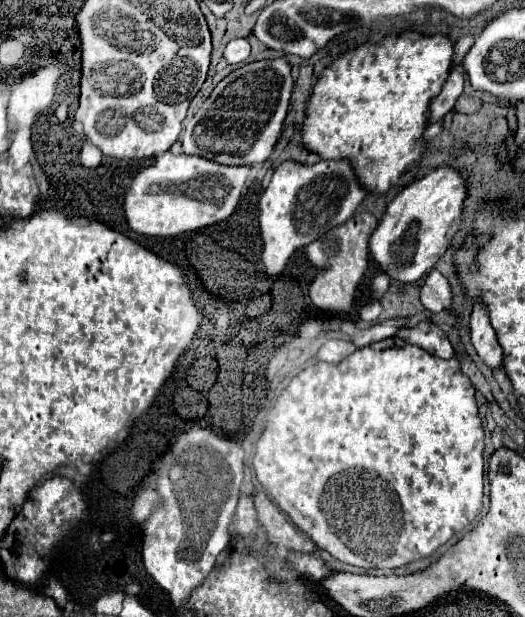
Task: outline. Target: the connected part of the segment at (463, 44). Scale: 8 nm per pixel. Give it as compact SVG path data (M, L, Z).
M460 38L456 44L454 44L454 62L452 66L460 66L468 54L468 48L474 44L474 38Z

